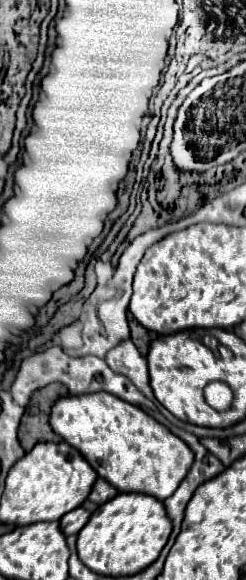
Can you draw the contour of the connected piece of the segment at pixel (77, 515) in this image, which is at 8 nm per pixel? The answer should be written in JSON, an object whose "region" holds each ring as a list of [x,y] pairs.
{"region":[[[75,508],[75,510],[71,510],[71,512],[67,512],[61,520],[59,520],[59,524],[61,524],[61,532],[65,534],[65,536],[69,536],[69,534],[77,534],[85,524],[87,524],[87,520],[89,520],[89,512],[85,510],[85,508]]]}

